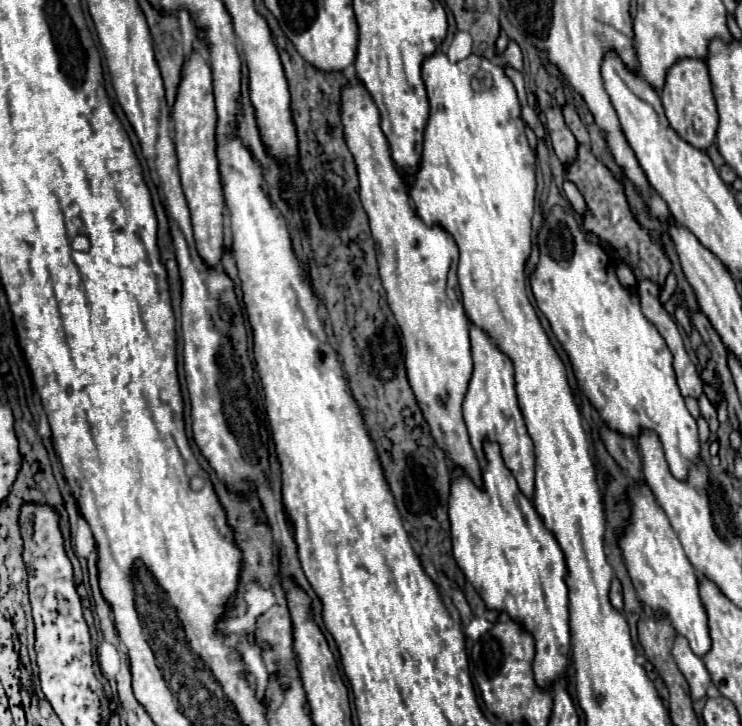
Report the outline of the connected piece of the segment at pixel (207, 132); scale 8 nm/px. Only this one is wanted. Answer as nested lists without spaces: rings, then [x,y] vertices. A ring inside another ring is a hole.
[[[193,52],[189,62],[183,66],[181,84],[177,90],[177,100],[171,110],[171,120],[175,128],[175,150],[179,160],[179,176],[183,194],[189,204],[193,236],[197,244],[197,252],[209,268],[217,268],[223,256],[223,190],[219,178],[219,164],[215,156],[215,98],[211,86],[211,68],[207,60]]]

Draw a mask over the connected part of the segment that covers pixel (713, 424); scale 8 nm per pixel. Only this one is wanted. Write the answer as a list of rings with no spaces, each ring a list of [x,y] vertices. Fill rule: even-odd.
[[[705,394],[699,396],[699,408],[701,408],[701,416],[703,416],[703,418],[707,420],[707,424],[709,424],[711,434],[715,436],[715,432],[717,432],[717,428],[719,428],[719,422],[717,422],[717,408],[709,402],[709,398],[707,398]]]

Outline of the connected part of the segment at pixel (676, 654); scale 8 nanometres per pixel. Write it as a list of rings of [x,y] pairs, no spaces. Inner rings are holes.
[[[677,634],[673,638],[673,658],[681,670],[681,674],[685,676],[689,690],[691,690],[691,700],[697,702],[699,698],[705,696],[707,686],[711,684],[711,676],[703,664],[703,660],[691,650],[687,638],[683,638],[681,634]]]

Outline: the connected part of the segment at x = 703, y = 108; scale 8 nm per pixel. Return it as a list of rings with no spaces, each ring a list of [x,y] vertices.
[[[681,58],[677,60],[665,76],[665,84],[661,88],[661,102],[665,114],[673,126],[673,130],[687,140],[691,146],[699,150],[707,150],[717,134],[717,106],[711,90],[711,80],[707,72],[705,60],[699,58]]]

